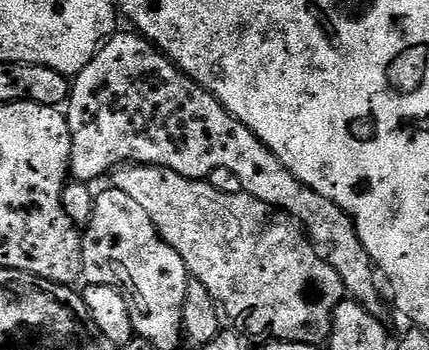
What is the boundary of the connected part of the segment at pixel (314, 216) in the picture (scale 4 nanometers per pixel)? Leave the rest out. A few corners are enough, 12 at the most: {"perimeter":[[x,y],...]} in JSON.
{"perimeter":[[137,31],[115,32],[64,106],[70,173],[123,163],[206,179],[302,226],[381,314],[352,219]]}

